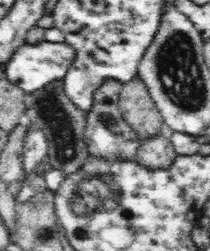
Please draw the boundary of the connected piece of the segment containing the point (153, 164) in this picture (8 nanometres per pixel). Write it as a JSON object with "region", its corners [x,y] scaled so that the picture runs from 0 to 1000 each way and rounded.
{"region":[[[762,530],[671,558],[643,633],[710,669],[805,669],[838,622],[819,558]]]}

